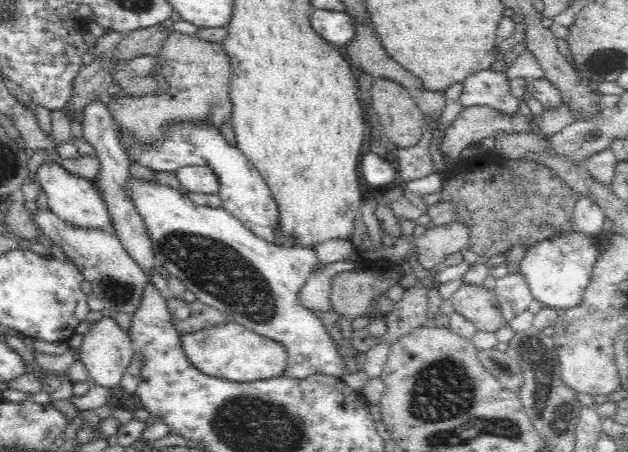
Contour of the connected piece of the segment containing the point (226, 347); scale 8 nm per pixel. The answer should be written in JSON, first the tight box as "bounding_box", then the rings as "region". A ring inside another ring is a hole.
{"bounding_box":[181,321,288,382],"region":[[[228,321],[218,326],[184,333],[181,341],[186,357],[199,371],[232,382],[252,382],[282,376],[288,364],[288,353],[282,343],[262,336],[240,323]]]}

